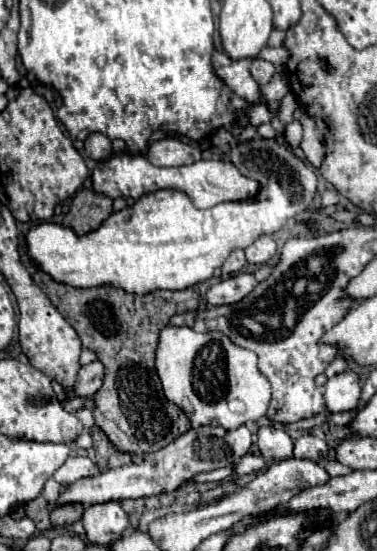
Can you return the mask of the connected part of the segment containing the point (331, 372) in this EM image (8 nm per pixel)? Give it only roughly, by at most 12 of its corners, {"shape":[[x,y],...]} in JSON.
{"shape":[[338,355],[328,367],[326,377],[334,377],[348,369],[348,363]]}

